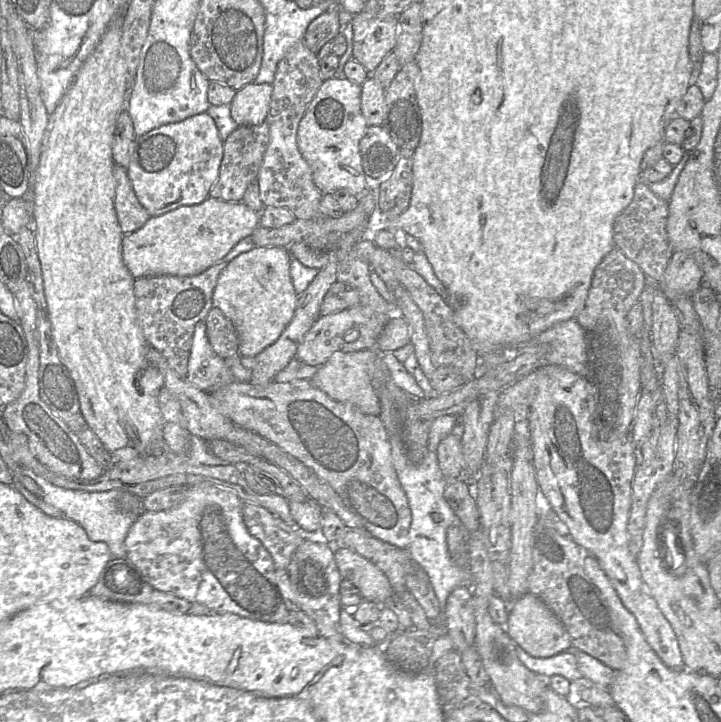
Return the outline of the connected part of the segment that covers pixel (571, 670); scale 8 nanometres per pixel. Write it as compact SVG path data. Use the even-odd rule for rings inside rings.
M518 645L516 652L523 665L536 674L541 674L547 678L561 675L569 681L582 677L577 666L576 656L570 652L570 648L547 658L534 657Z

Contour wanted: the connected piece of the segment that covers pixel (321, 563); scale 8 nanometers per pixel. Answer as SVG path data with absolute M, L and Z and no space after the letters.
M304 539L293 554L287 572L301 611L314 621L319 635L328 640L345 640L340 628L342 605L339 590L342 576L335 562L333 545Z

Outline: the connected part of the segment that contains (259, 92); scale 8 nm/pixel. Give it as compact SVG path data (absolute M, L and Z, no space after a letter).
M249 83L236 92L231 102L231 116L238 126L257 126L266 121L273 84Z

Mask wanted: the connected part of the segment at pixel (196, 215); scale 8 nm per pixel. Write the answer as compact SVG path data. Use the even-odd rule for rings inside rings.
M208 197L197 205L181 206L151 217L143 227L124 235L123 262L134 279L149 276L196 276L224 259L243 238L259 225L260 213L241 202Z

